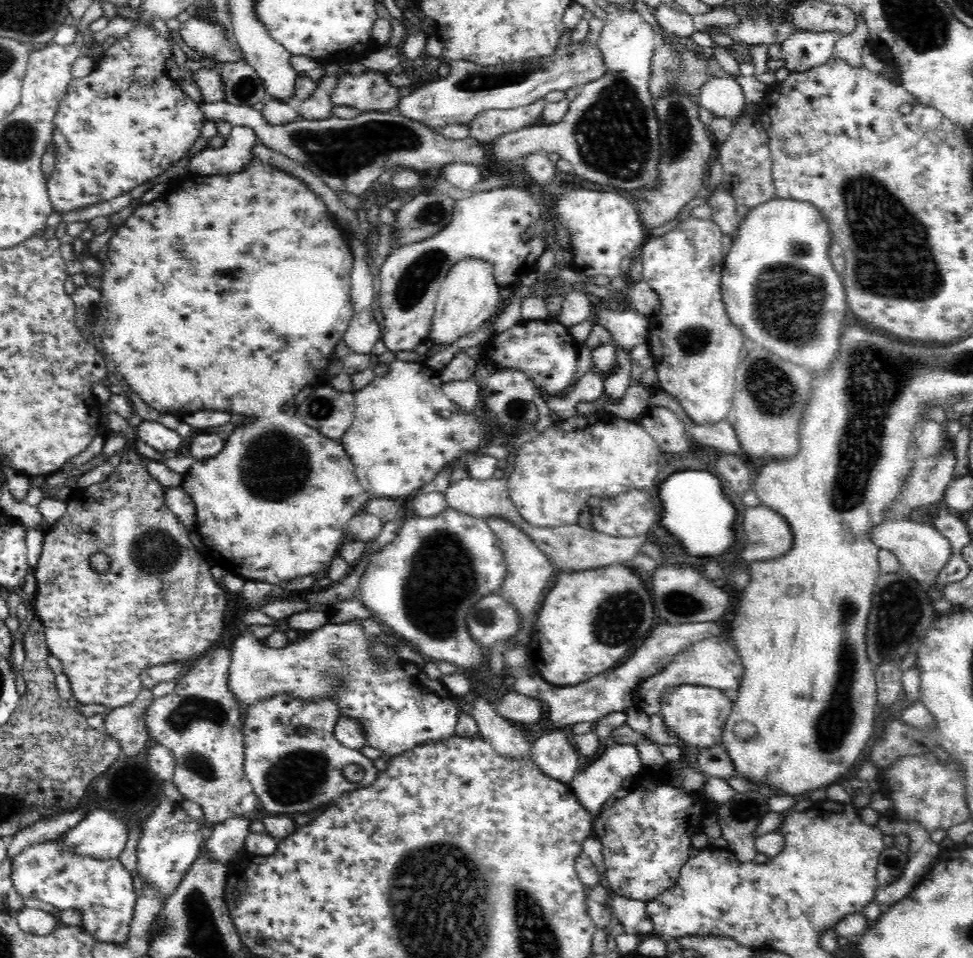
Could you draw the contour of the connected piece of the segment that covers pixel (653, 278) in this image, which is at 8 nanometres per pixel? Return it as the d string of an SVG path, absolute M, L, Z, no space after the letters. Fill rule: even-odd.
M693 217L682 218L674 230L670 230L664 234L652 235L647 238L647 241L643 244L643 281L648 283L648 287L656 291L656 294L660 297L661 310L657 317L658 325L651 331L648 343L653 353L654 366L657 367L660 386L662 390L671 394L675 399L678 399L680 406L684 408L686 414L695 424L710 425L716 424L716 422L722 422L728 418L728 411L733 403L735 394L736 379L735 374L740 364L740 350L742 350L744 335L740 332L737 326L732 324L725 311L724 303L722 302L722 295L720 292L720 286L722 286L722 236L724 233L720 230L720 225L716 224L716 221L712 219L696 219Z

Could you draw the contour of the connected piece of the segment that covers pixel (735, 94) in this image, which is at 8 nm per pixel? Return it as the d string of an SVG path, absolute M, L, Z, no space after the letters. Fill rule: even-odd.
M732 76L708 78L708 82L700 88L698 103L714 116L734 121L749 109L742 87Z

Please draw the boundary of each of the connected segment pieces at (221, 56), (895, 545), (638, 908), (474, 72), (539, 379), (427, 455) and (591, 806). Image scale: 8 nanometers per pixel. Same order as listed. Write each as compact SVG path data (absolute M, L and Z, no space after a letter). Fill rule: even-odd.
M192 16L180 24L178 34L190 48L220 64L244 60L237 40L232 34L224 34L224 28L212 21Z
M885 520L871 529L871 539L878 548L890 550L892 554L896 555L905 576L927 586L936 584L938 573L952 558L950 541L928 521L892 522Z
M615 895L614 898L609 898L606 905L612 908L612 914L626 933L644 935L653 932L653 922L647 915L646 903Z
M590 35L577 44L558 45L551 55L536 57L529 61L514 61L495 64L494 66L484 66L470 61L457 60L451 61L450 64L451 69L445 78L435 77L428 83L414 87L408 96L402 95L400 102L398 102L398 112L402 113L402 116L425 124L432 129L456 123L469 126L470 122L476 118L476 114L480 114L484 110L492 108L506 110L508 108L526 106L536 102L538 98L544 98L550 92L556 92L556 90L566 92L568 88L574 88L574 86L578 88L586 86L588 82L598 80L598 78L602 78L608 72L608 65L604 61L602 51L596 45L596 38Z
M552 318L519 321L507 331L487 342L485 358L500 368L517 368L525 372L535 388L545 396L554 397L571 389L576 374L579 347L569 330Z
M394 359L389 364L386 376L374 377L374 380L360 390L353 390L355 398L355 416L344 436L338 440L350 457L355 475L373 498L404 496L414 494L422 486L432 482L447 464L465 456L465 467L469 478L488 480L494 476L498 459L488 454L478 454L476 450L484 442L483 422L474 413L464 413L454 401L443 393L443 382L438 372L425 362L410 362ZM440 410L452 411L450 418L441 417Z
M614 743L604 750L604 754L594 760L586 770L578 773L569 787L578 802L594 817L598 816L610 796L619 796L623 792L623 781L627 777L639 776L643 765L636 745Z

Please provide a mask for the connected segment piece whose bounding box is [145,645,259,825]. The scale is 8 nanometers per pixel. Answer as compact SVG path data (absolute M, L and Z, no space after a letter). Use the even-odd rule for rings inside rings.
M214 646L207 653L204 653L202 656L198 657L198 662L194 664L194 667L190 668L184 675L181 675L176 680L176 688L171 693L161 698L156 698L152 704L149 704L149 707L146 709L145 714L145 723L147 724L147 731L149 738L156 740L157 744L161 744L164 748L167 748L172 755L174 755L174 761L176 761L176 770L173 774L173 783L182 794L184 799L191 800L196 804L199 804L204 811L204 820L210 822L210 824L219 825L222 824L225 820L235 816L247 815L254 810L256 802L258 802L258 795L254 792L251 782L246 778L244 771L245 764L245 744L244 744L244 731L243 731L243 717L244 710L240 707L240 703L235 698L235 695L231 692L230 689L230 676L229 668L232 663L231 649L225 648L224 646L218 647Z

